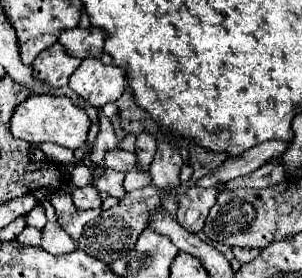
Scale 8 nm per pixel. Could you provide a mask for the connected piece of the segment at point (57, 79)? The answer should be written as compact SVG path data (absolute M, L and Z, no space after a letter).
M61 43L51 45L49 49L45 49L45 53L37 55L37 61L33 61L35 75L55 89L67 85L71 73L79 65L81 65L81 59L69 55Z

